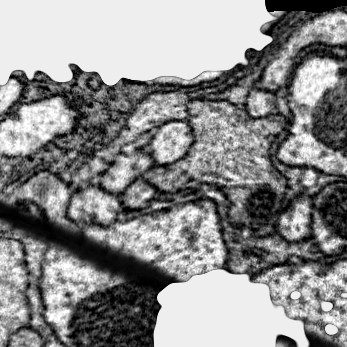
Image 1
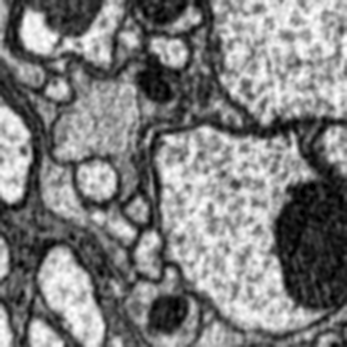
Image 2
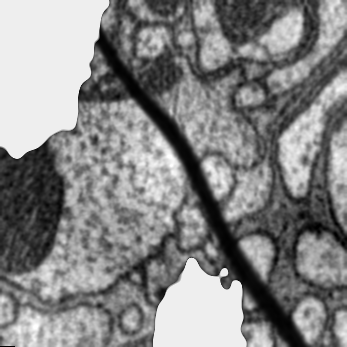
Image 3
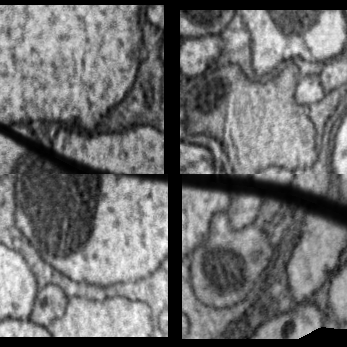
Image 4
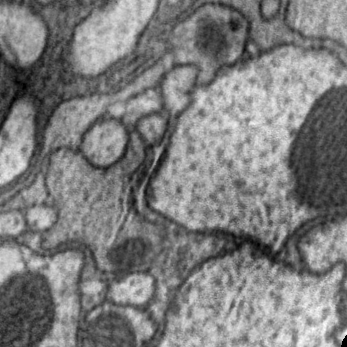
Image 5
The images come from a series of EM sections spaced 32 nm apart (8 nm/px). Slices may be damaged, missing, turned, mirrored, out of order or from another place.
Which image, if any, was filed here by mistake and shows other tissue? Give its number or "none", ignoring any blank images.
none

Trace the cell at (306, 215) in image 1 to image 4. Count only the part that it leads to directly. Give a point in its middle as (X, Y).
(194, 56)

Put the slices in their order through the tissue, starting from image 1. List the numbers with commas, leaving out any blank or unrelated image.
1, 4, 2, 5, 3

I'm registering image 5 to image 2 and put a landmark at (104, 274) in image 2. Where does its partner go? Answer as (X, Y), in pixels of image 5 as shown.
(139, 57)

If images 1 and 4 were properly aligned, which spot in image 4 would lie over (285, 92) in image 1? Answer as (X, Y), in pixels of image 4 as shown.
(318, 64)

